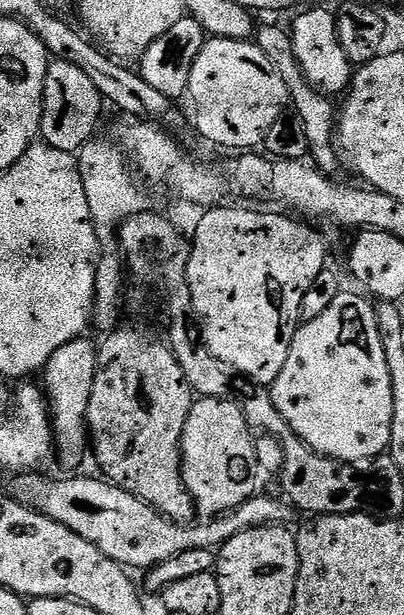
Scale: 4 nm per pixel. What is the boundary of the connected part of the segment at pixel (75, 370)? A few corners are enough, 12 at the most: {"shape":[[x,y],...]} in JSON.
{"shape":[[86,337],[45,367],[53,454],[75,472],[89,454],[98,345]]}

